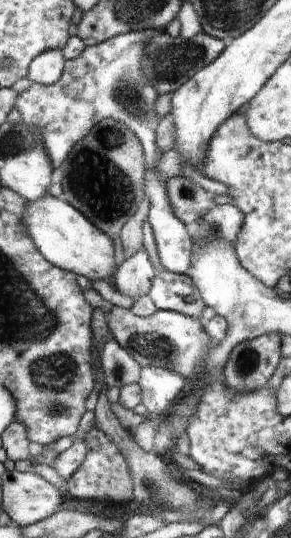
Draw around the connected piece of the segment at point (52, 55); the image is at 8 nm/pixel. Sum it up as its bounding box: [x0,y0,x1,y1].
[26,50,65,86]

